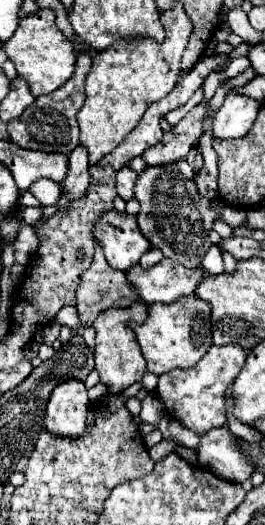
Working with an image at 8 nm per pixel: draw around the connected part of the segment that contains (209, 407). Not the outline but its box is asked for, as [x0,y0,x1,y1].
[156,344,246,434]

